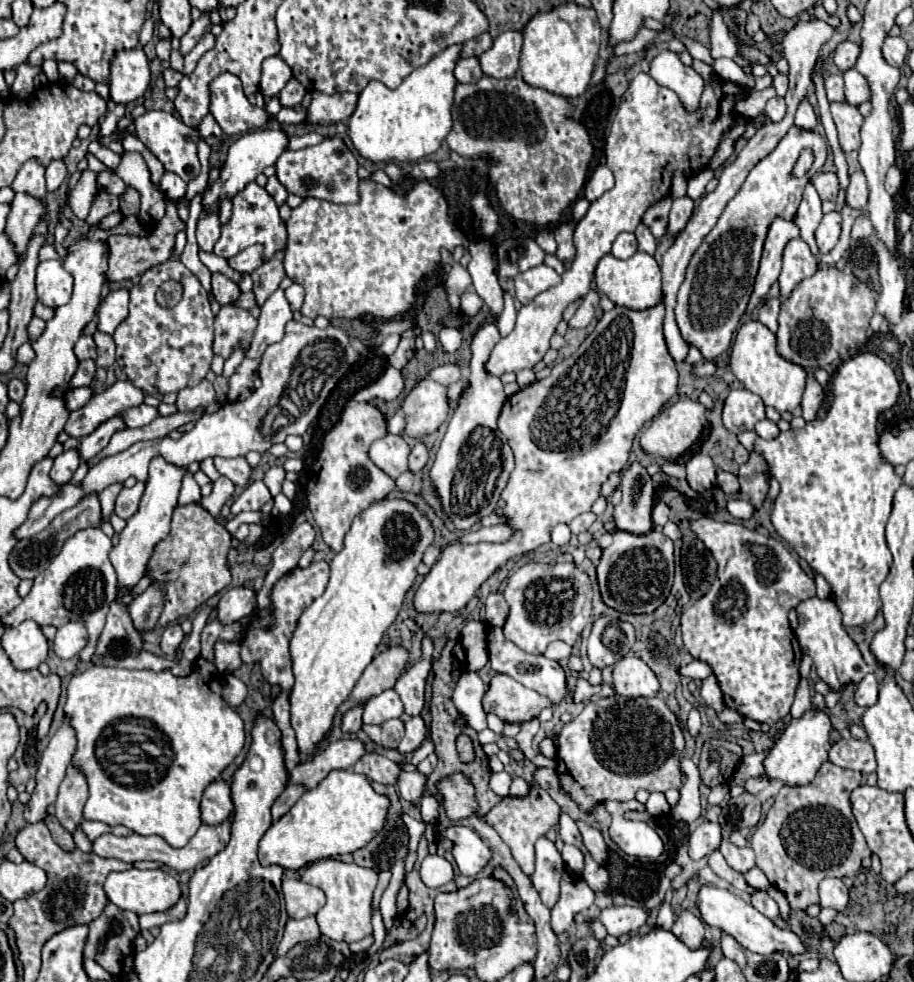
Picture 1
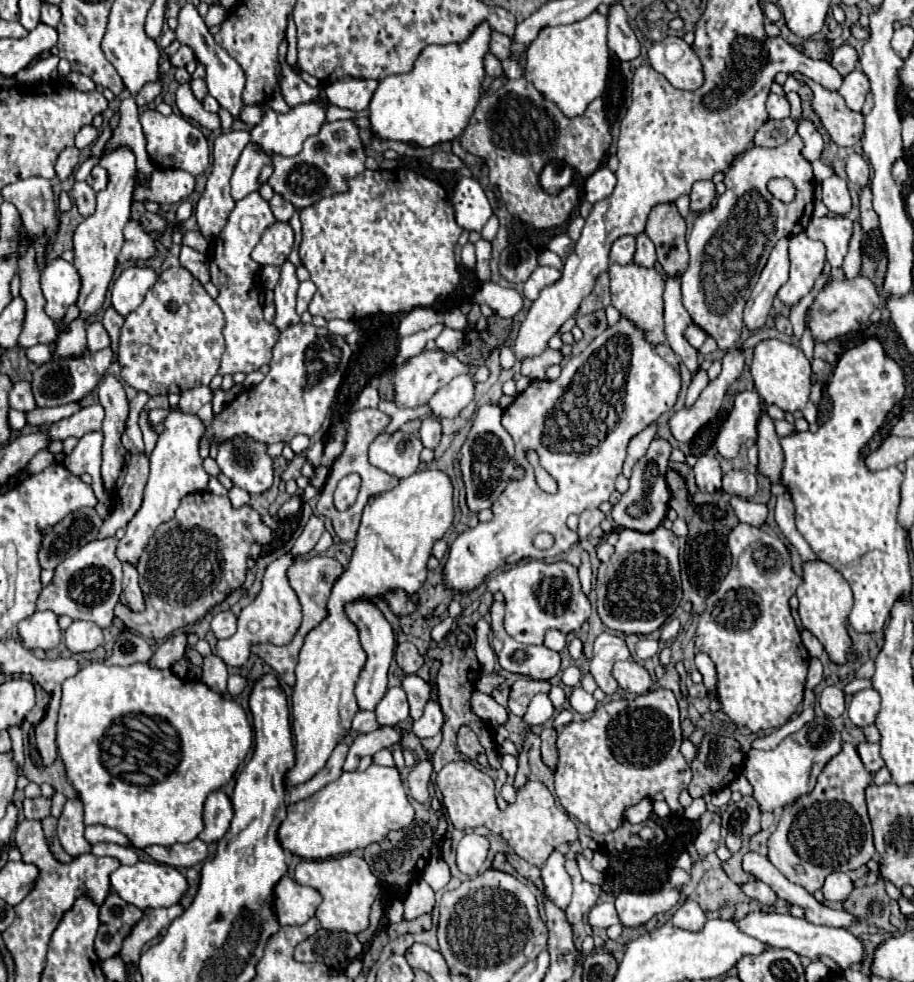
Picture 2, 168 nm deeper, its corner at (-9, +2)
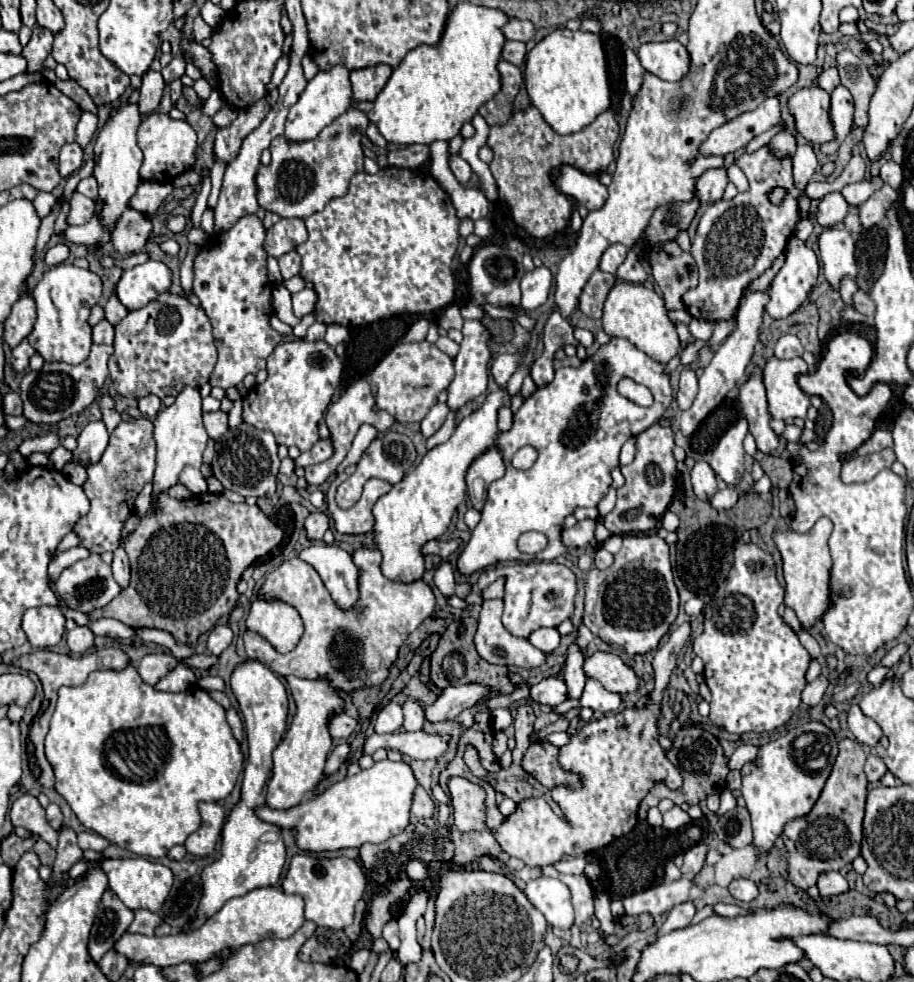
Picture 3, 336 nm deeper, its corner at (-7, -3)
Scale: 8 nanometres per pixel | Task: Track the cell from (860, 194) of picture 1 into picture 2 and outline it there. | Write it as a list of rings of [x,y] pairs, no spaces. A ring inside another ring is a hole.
[[[851,153],[847,159],[847,177],[851,183],[865,187],[869,183],[869,163],[861,155]]]

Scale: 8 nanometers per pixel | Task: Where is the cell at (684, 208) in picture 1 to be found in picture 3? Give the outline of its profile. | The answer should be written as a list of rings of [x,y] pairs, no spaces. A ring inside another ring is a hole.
[[[711,168],[707,172],[703,172],[695,184],[701,202],[709,202],[713,204],[715,200],[723,198],[723,190],[729,184],[727,178],[727,170],[725,168]]]

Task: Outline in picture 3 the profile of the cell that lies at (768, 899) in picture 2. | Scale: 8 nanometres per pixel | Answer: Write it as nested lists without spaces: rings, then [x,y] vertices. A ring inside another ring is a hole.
[[[737,878],[737,880],[733,880],[733,882],[727,886],[727,890],[731,892],[733,898],[743,900],[743,902],[751,902],[751,900],[757,898],[757,886],[755,886],[751,880],[747,880],[747,878]]]

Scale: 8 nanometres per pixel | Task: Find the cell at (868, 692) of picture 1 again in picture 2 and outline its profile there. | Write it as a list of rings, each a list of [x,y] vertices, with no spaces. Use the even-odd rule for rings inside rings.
[[[865,689],[865,691],[859,691],[853,695],[849,707],[847,707],[847,713],[849,713],[849,719],[857,725],[857,727],[867,727],[875,721],[875,715],[879,711],[879,705],[881,705],[881,697],[875,689]]]

